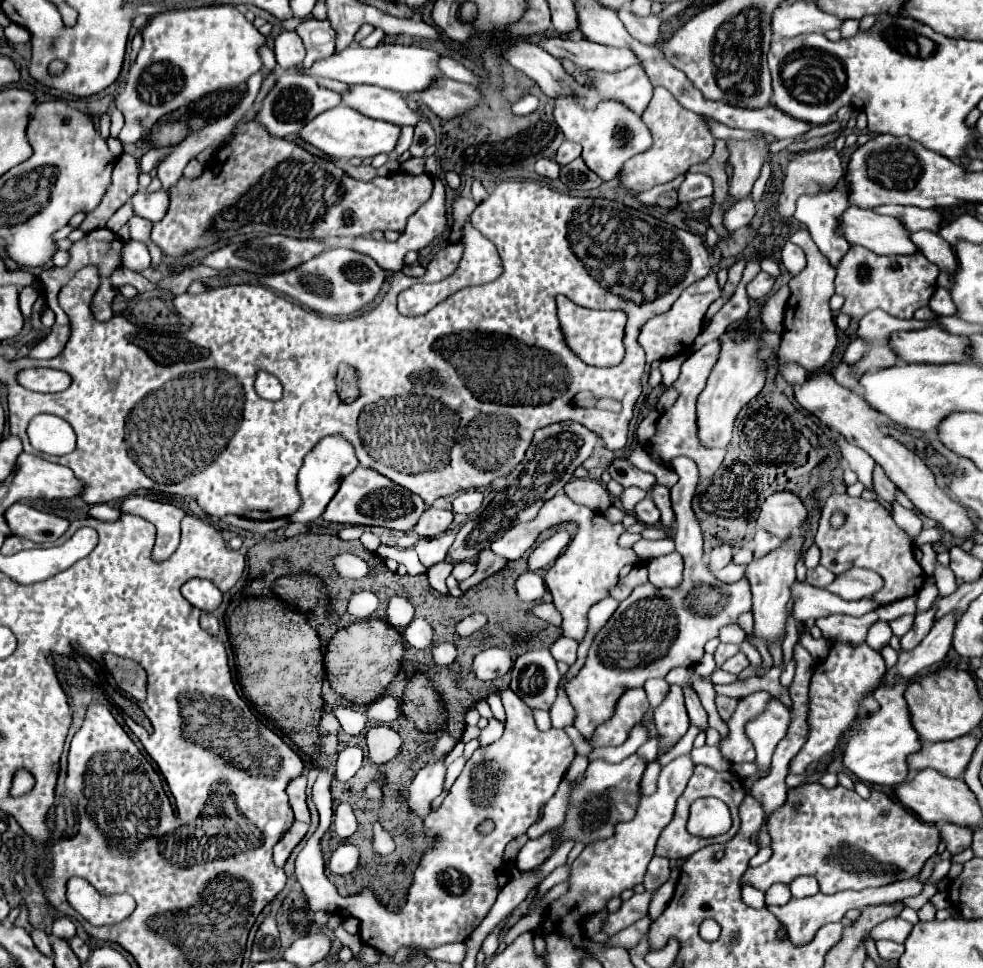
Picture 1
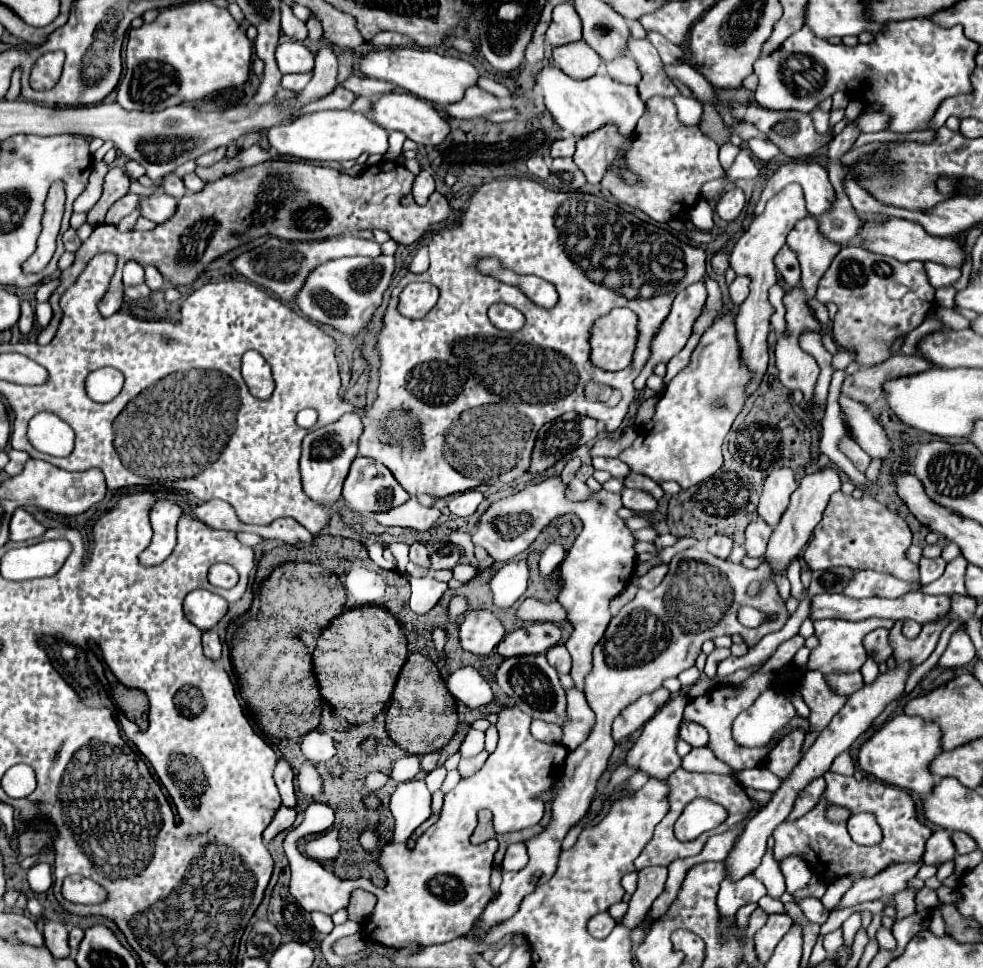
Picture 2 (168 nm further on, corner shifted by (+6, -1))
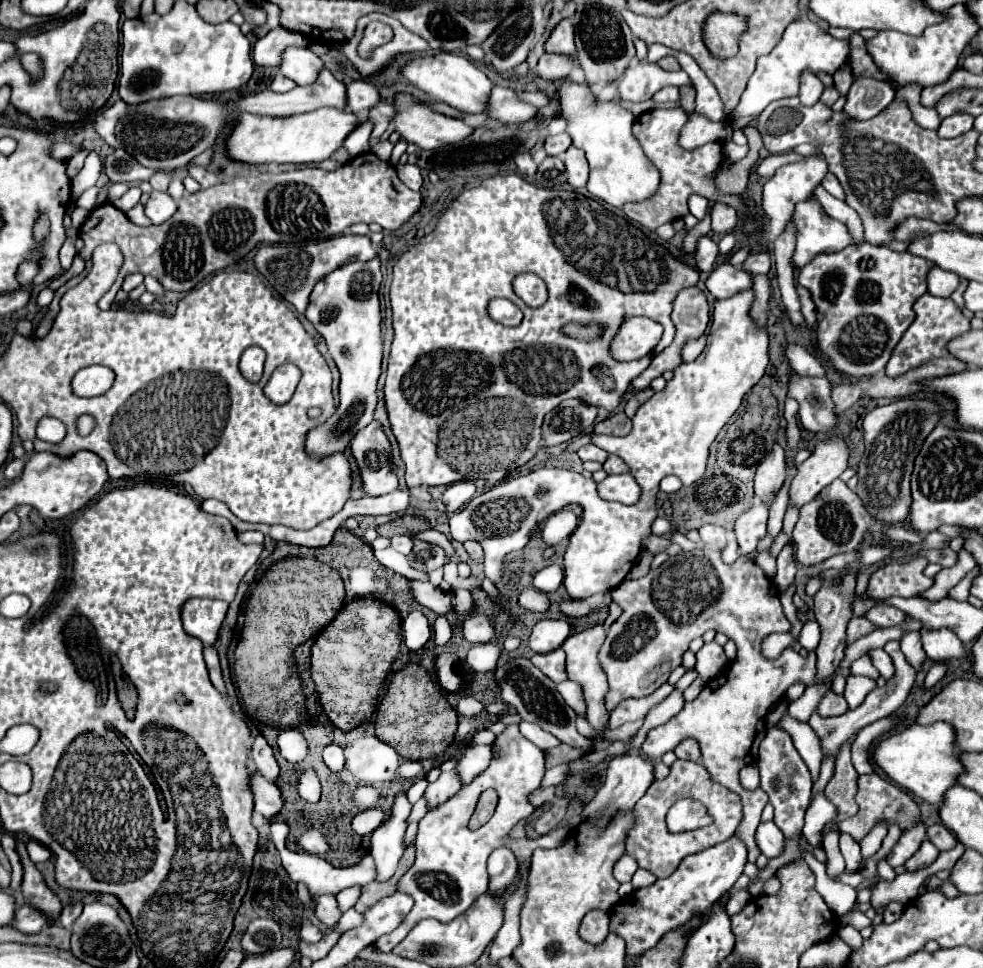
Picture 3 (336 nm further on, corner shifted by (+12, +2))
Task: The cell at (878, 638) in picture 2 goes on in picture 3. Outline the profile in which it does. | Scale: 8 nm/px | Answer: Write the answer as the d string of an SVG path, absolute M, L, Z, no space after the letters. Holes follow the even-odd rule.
M865 653L863 657L859 657L851 663L851 675L865 675L865 677L873 677L873 679L879 677L879 671L873 667L869 653Z

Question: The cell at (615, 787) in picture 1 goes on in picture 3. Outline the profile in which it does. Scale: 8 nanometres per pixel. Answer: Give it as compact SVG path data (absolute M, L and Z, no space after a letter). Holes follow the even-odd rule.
M499 847L491 853L489 857L489 891L491 893L501 893L511 879L517 875L517 857L513 855L511 849Z

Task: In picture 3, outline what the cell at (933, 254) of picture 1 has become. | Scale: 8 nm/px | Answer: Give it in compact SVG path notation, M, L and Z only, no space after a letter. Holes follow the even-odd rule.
M931 267L927 273L927 285L931 295L949 297L959 285L959 275L951 271L943 271L941 267Z

